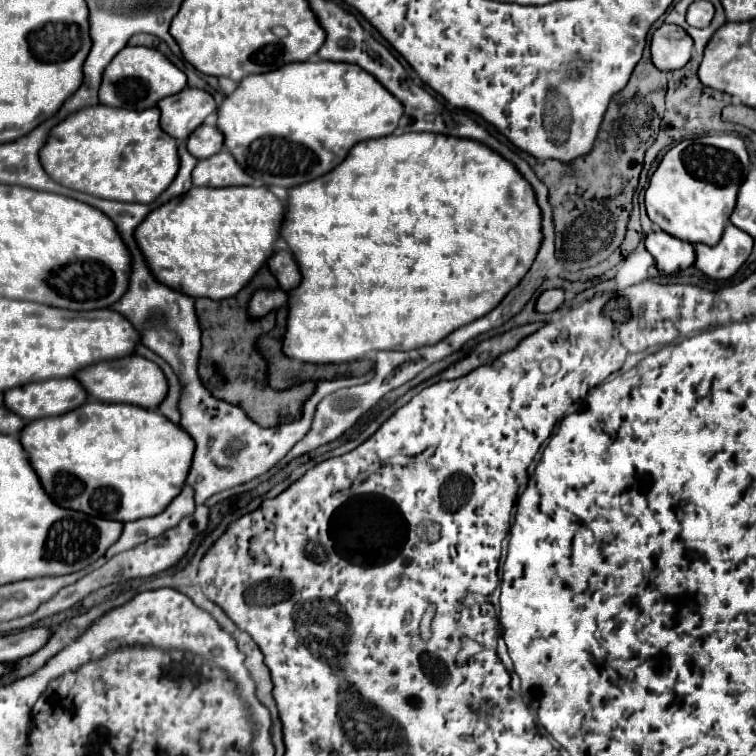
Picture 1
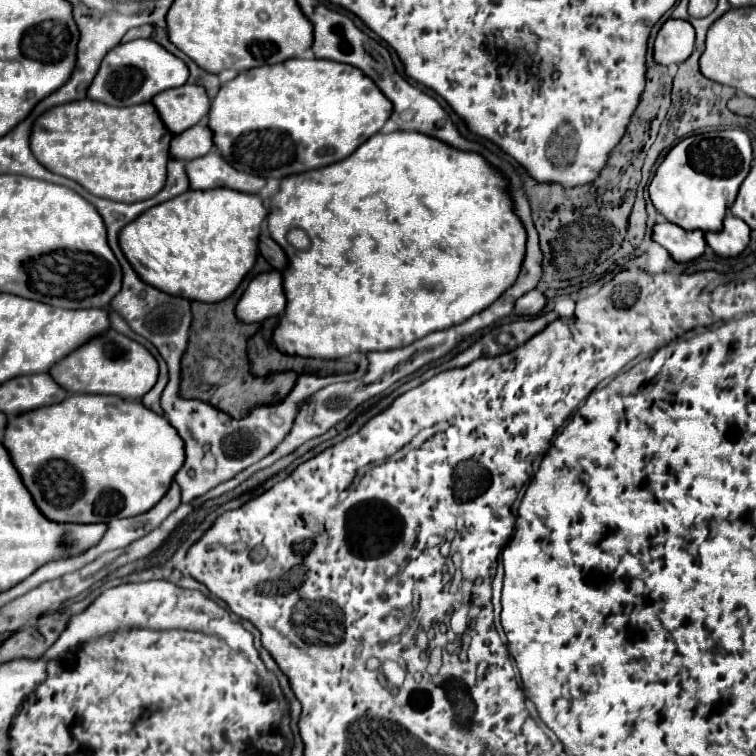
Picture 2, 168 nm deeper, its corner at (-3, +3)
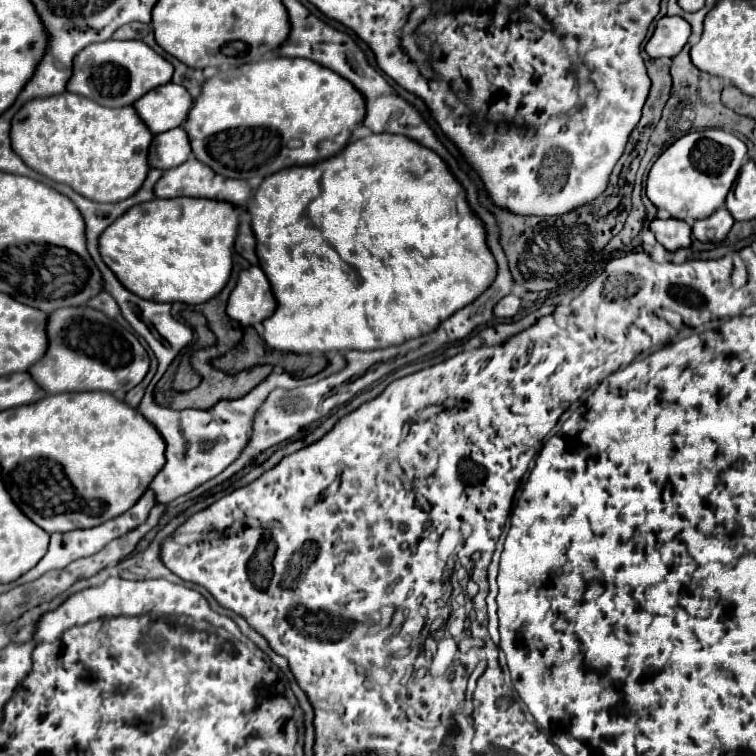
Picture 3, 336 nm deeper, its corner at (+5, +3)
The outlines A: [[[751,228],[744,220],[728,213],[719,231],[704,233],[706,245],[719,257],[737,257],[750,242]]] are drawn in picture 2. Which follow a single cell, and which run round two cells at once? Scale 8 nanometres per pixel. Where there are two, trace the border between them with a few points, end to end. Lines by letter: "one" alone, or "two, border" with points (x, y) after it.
A: one

